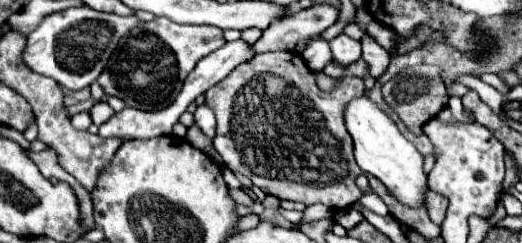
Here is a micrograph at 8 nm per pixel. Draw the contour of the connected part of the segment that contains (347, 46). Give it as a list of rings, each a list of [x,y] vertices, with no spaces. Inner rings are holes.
[[[344,33],[330,41],[330,49],[332,49],[334,61],[340,65],[350,65],[350,63],[360,59],[360,41],[350,39]]]

